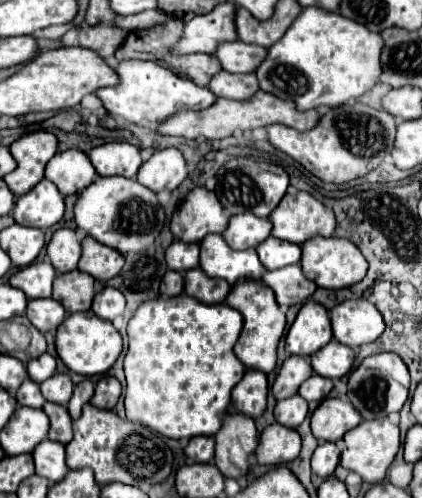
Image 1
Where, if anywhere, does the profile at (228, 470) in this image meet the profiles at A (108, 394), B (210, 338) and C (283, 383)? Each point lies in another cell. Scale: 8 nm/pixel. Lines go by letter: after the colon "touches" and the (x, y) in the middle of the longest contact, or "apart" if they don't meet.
A: apart
B: touches (221, 422)
C: apart

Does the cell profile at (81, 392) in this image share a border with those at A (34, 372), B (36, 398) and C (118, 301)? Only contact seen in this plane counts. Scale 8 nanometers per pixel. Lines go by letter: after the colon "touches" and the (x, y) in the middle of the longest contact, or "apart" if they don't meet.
A: apart
B: apart
C: apart

